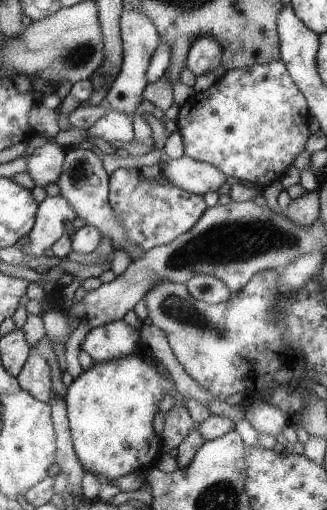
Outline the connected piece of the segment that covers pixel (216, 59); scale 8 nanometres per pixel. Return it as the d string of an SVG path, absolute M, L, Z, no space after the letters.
M200 36L192 44L191 51L187 55L186 67L196 77L213 72L222 64L222 48L219 43L211 37Z

